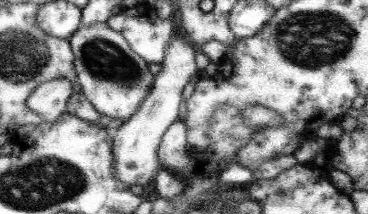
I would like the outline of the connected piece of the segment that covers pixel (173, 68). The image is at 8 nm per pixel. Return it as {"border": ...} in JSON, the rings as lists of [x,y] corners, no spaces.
{"border":[[[183,36],[169,38],[163,62],[160,63],[161,72],[154,75],[153,84],[135,114],[115,131],[111,145],[114,175],[118,181],[127,186],[145,185],[154,180],[159,170],[157,151],[161,137],[169,125],[178,119],[179,104],[183,100],[181,96],[183,86],[187,85],[189,77],[198,71],[193,57],[194,50],[196,47]]]}

